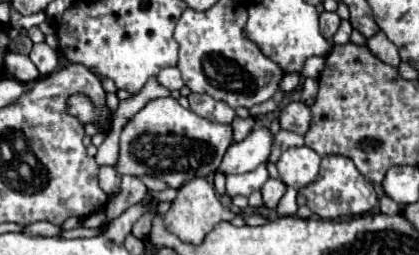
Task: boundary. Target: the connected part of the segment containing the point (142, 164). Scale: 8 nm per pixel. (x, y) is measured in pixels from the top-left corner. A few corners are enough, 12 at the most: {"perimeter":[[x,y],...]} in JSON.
{"perimeter":[[173,97],[149,101],[121,131],[121,175],[179,189],[215,173],[233,145]]}

